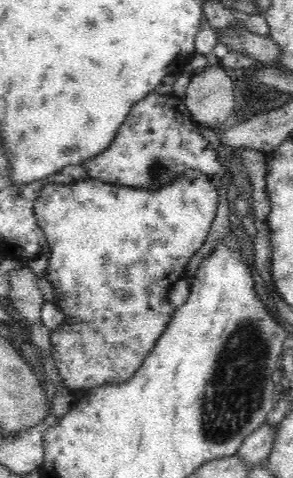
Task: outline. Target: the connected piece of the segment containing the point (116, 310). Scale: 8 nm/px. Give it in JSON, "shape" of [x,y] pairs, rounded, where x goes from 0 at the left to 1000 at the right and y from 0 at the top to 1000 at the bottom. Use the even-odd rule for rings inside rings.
{"shape":[[[676,356],[625,360],[584,385],[570,385],[570,389],[556,389],[543,397],[447,393],[345,381],[311,370],[263,374],[235,385],[167,383],[133,397],[130,412],[119,416],[116,446],[174,521],[164,559],[150,573],[164,588],[177,592],[177,598],[191,603],[191,611],[198,611],[201,626],[181,636],[212,649],[225,661],[239,663],[232,680],[174,692],[174,732],[184,734],[181,751],[201,774],[201,785],[208,785],[218,805],[235,816],[276,820],[352,801],[427,799],[454,791],[461,778],[481,770],[488,753],[502,749],[509,736],[529,726],[536,711],[549,707],[549,699],[570,686],[570,676],[584,669],[590,651],[601,646],[570,632],[570,613],[604,586],[628,582],[638,548],[700,510],[700,502],[713,494],[713,477],[720,477],[720,469],[734,460],[741,423],[747,423],[747,402],[734,391],[734,381]]]}

